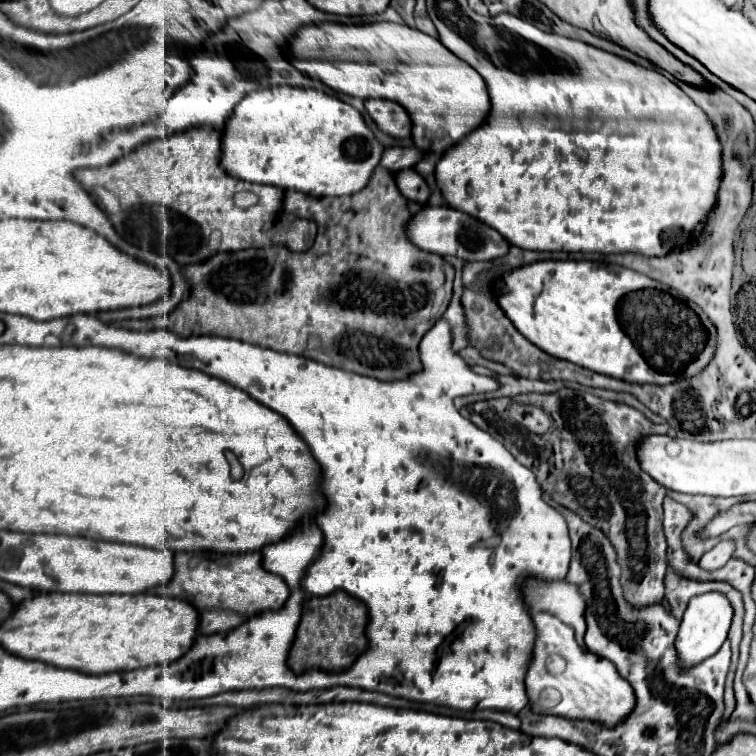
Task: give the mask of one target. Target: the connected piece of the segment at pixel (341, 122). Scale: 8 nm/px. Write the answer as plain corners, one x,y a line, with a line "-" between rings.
274,86
250,92
236,106
222,136
222,166
228,174
256,182
270,184
284,190
298,190
312,196
348,196
360,192
380,164
384,146
366,126
360,112
316,88

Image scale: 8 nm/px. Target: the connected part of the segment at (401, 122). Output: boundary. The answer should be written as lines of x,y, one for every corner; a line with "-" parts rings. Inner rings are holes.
368,98
364,104
366,104
366,112
378,124
380,130
384,130
396,138
412,136
410,116
400,104
396,104
392,100
382,100
382,98

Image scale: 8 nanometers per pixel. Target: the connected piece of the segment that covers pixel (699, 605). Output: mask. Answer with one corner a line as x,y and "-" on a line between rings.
706,592
702,596
692,598
688,602
688,608
684,612
680,632
676,638
676,650
680,656
680,664
684,668
690,668
696,662
702,662
704,658
710,658
712,654
716,654
716,650
724,644
724,640
728,636
732,616
734,616
734,608
722,592

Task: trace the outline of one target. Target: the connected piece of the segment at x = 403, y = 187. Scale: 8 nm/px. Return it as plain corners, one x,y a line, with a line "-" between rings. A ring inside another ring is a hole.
414,168
398,172
396,174
396,184
398,184
400,192
412,202
426,204
428,198
430,198
430,188
428,188
426,180
420,174
417,176
417,171

